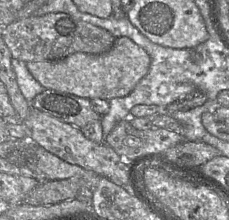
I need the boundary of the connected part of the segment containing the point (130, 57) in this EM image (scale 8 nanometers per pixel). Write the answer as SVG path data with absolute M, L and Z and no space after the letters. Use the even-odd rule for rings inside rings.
M128 37L116 38L110 51L91 55L74 53L60 60L26 62L32 76L45 88L71 93L92 99L111 100L129 95L148 73L151 58L149 54Z

